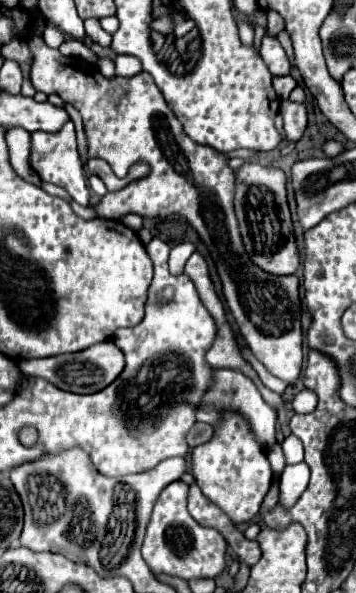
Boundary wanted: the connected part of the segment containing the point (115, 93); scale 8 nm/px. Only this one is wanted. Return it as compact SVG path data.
M31 38L29 48L33 52L33 64L31 64L31 82L37 92L53 92L61 96L65 102L73 104L81 118L83 118L83 128L87 136L87 158L103 158L117 177L127 176L129 168L135 162L147 162L151 166L151 174L147 178L141 178L137 182L131 182L119 192L108 192L97 210L99 218L109 218L109 220L121 220L125 214L139 214L143 218L153 218L153 216L171 216L179 214L189 220L189 224L197 230L205 246L209 248L219 278L223 282L223 296L229 304L229 310L239 326L239 332L243 334L247 346L255 354L255 358L271 372L273 376L285 380L285 382L295 382L301 372L303 364L303 334L301 334L301 302L299 302L299 280L297 276L271 276L259 270L249 256L245 254L241 234L237 228L237 218L233 210L233 194L235 194L235 174L227 166L227 158L221 152L215 152L213 148L199 146L197 142L191 142L187 134L183 134L181 122L175 118L171 108L167 106L161 90L155 86L151 74L141 72L133 78L103 78L99 74L99 68L91 62L73 62L73 58L65 58L59 50L49 48L43 38Z

